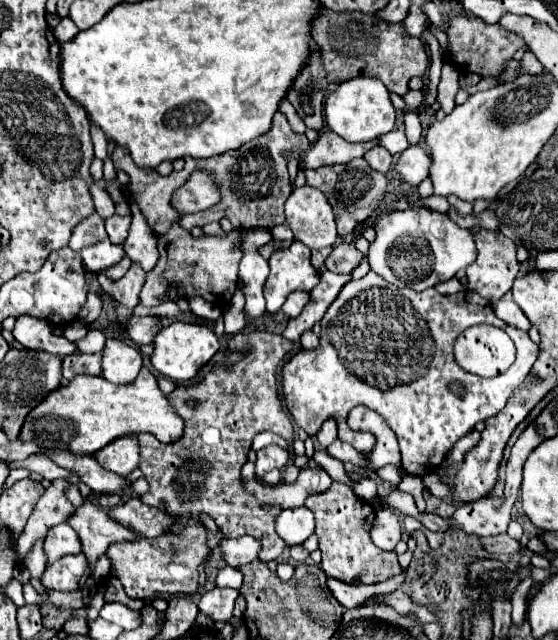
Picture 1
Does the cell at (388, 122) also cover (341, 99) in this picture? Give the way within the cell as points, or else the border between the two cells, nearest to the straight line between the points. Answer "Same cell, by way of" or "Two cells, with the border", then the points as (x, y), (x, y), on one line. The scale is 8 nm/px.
Same cell, by way of (379, 120), (364, 114), (348, 114)

